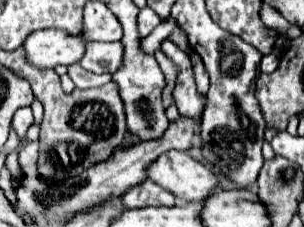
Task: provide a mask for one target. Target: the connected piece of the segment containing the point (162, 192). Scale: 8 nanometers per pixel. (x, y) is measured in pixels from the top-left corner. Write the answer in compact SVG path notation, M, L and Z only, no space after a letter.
M144 179L142 183L130 187L124 195L122 195L122 203L124 207L132 209L132 207L148 207L148 205L166 205L172 207L176 205L176 197L172 197L172 193L168 193L166 189L160 189L160 185L156 185L150 179Z

